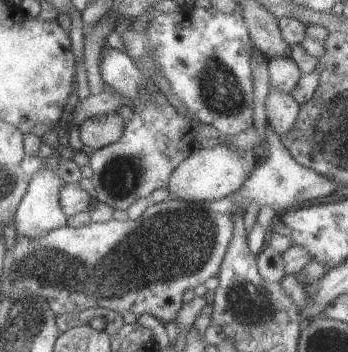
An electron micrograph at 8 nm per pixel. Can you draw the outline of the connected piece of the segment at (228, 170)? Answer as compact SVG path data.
M225 144L208 149L200 149L176 168L169 182L170 198L183 201L210 202L225 199L238 191L250 178L257 158L254 153L246 153L240 148L228 148Z

